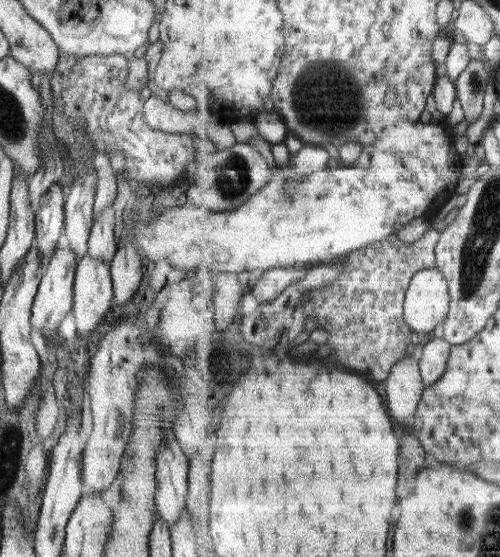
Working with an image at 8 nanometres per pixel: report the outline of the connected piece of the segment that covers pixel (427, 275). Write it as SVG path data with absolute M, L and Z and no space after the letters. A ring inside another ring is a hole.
M439 267L418 272L408 291L407 321L416 332L434 332L452 312L450 282Z

